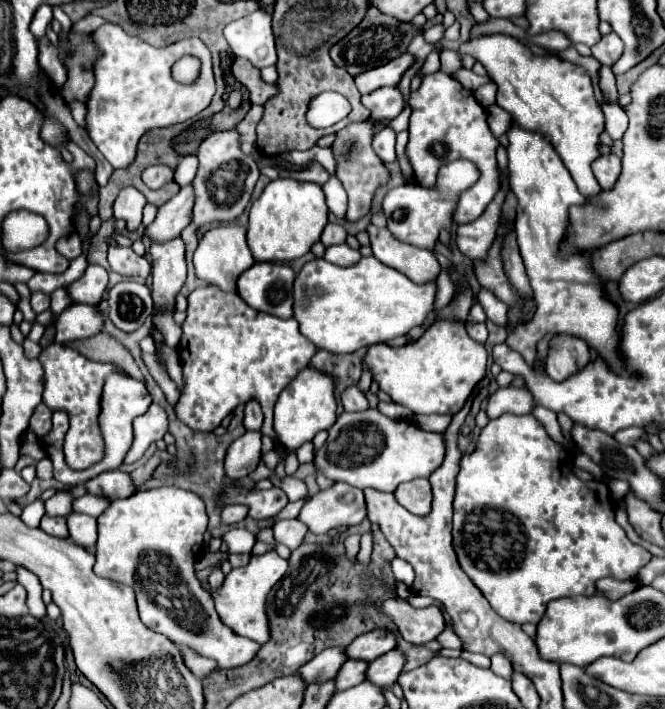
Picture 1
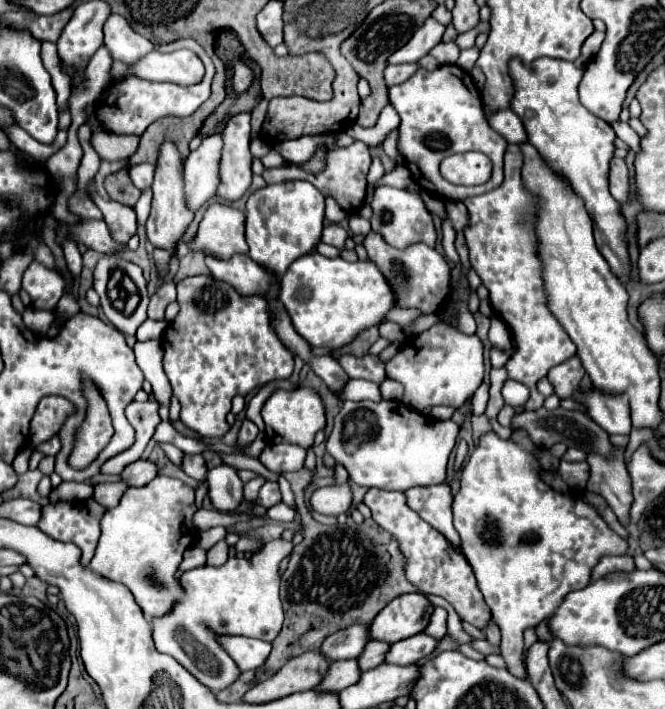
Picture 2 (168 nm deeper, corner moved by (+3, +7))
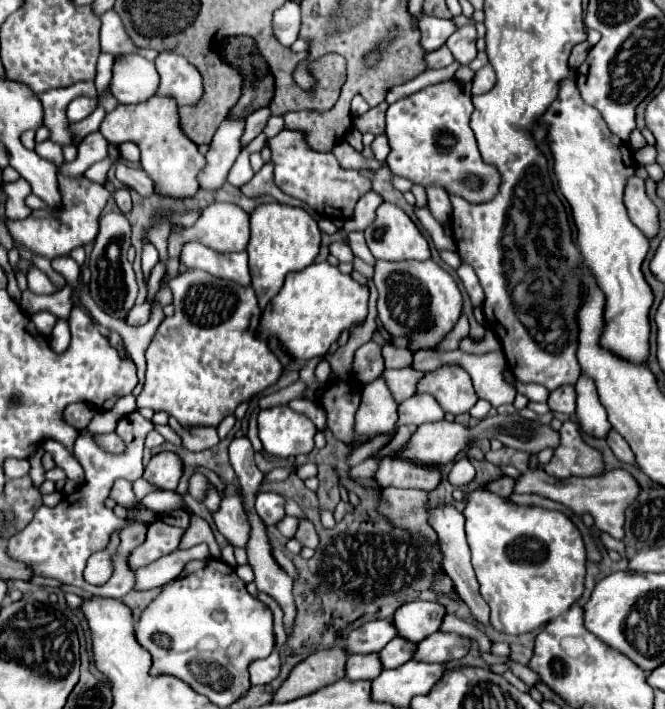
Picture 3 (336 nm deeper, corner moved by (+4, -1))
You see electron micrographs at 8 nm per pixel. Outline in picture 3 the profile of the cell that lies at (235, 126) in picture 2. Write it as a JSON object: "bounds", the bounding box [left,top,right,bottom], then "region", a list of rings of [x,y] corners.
{"bounds":[242,108,272,146],"region":[[[260,108],[260,110],[256,110],[254,114],[250,114],[248,118],[246,118],[246,130],[244,130],[244,136],[242,136],[242,144],[246,146],[248,142],[252,142],[262,130],[264,130],[264,126],[268,124],[268,118],[272,116],[272,112],[270,112],[270,108]]]}

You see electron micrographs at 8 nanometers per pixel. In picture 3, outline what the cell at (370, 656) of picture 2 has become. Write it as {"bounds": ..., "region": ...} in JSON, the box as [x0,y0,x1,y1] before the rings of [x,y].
{"bounds":[380,636,416,668],"region":[[[396,636],[390,644],[384,646],[384,650],[380,650],[380,660],[382,660],[384,668],[396,668],[396,666],[402,666],[404,662],[412,660],[414,650],[416,650],[416,644]]]}

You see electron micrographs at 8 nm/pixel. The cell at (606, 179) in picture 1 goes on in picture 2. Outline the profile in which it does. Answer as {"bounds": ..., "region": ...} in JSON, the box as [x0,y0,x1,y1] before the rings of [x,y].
{"bounds":[609,158,629,202],"region":[[[621,158],[611,160],[609,168],[609,192],[615,200],[627,202],[629,200],[629,170]]]}

